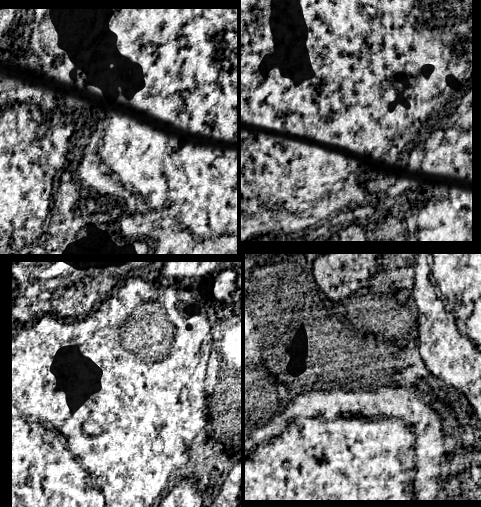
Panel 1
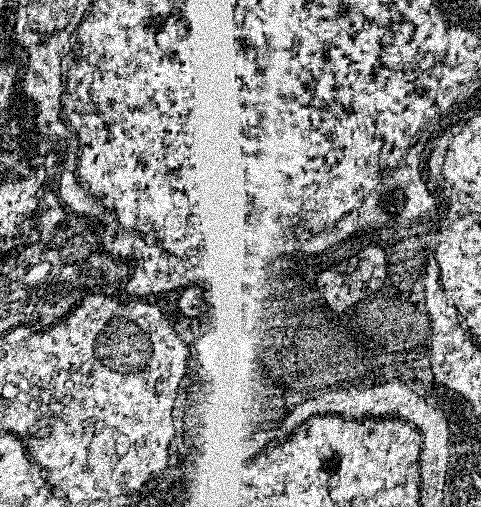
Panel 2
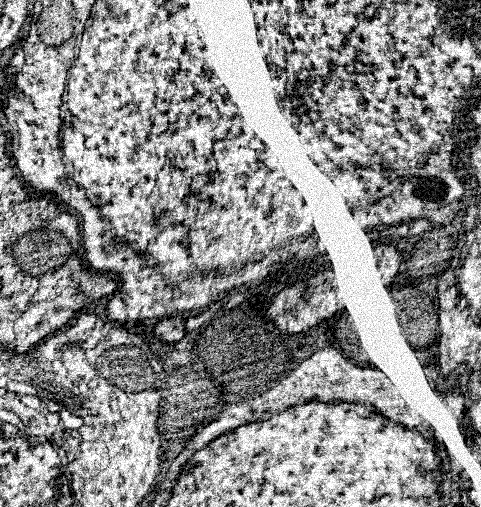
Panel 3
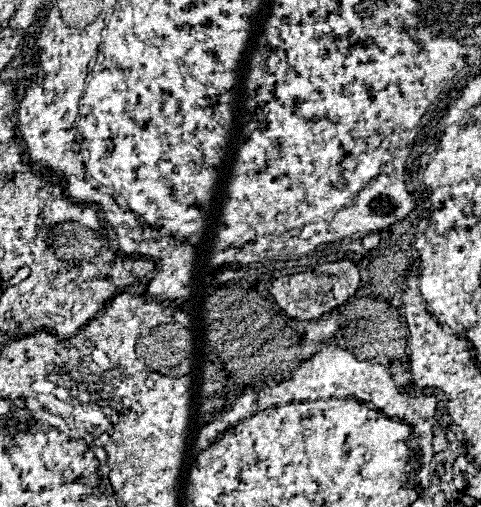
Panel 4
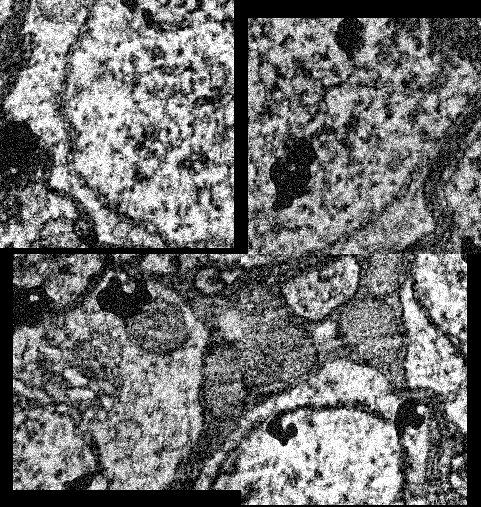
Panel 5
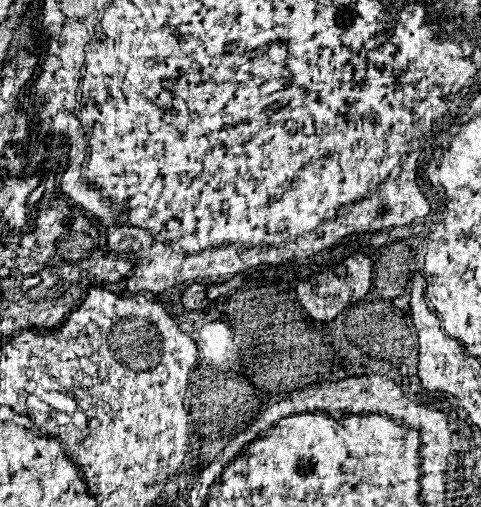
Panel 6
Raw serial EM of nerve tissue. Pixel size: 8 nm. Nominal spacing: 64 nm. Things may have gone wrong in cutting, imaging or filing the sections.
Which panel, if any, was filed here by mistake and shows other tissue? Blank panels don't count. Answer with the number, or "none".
none

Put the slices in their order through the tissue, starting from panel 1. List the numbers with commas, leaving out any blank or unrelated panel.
1, 2, 6, 5, 4, 3

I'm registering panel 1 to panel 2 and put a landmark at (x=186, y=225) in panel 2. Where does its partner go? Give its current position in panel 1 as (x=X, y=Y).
(x=209, y=206)

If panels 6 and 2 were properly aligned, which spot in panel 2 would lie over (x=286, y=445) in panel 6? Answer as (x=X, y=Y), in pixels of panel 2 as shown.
(x=312, y=441)

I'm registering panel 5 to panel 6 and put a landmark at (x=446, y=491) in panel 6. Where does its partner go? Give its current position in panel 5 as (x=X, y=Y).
(x=422, y=494)

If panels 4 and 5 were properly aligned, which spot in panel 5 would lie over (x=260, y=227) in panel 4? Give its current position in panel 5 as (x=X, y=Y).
(x=291, y=248)

